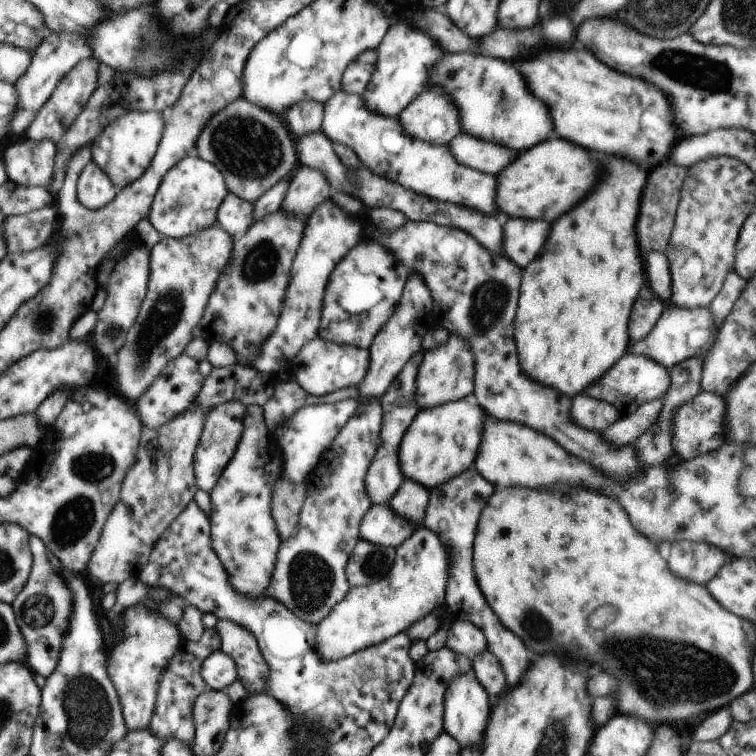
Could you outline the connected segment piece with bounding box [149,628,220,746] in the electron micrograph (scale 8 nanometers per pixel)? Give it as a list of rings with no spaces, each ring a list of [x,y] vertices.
[[[206,628],[198,642],[182,639],[158,684],[156,707],[149,727],[156,738],[165,742],[170,739],[180,740],[180,742],[186,742],[188,746],[193,746],[195,740],[194,716],[192,715],[194,702],[200,694],[208,690],[208,686],[202,678],[201,667],[204,660],[219,649],[220,636],[218,630],[214,630],[214,628]]]

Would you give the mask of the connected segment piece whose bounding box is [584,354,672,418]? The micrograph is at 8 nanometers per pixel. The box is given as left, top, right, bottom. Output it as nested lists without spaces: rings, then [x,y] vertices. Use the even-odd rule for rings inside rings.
[[[624,354],[604,376],[602,380],[596,380],[592,386],[588,386],[584,392],[596,400],[606,400],[612,406],[616,406],[620,418],[630,416],[632,410],[642,406],[644,402],[650,400],[664,400],[664,396],[670,390],[670,372],[646,356],[634,356],[634,354]]]

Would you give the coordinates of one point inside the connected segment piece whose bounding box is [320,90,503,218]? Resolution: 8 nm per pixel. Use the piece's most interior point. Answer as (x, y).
(379, 142)

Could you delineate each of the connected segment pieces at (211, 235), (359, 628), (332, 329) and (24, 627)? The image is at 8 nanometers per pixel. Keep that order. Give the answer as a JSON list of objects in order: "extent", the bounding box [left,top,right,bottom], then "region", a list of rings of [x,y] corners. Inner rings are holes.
[{"extent":[112,224,233,406],"region":[[[215,224],[212,228],[198,232],[196,236],[180,239],[164,237],[150,249],[148,292],[139,310],[138,319],[124,340],[124,346],[112,359],[112,364],[114,364],[112,372],[117,384],[117,393],[127,401],[136,406],[142,394],[150,388],[150,384],[162,374],[166,364],[170,364],[170,360],[181,356],[186,350],[186,346],[192,340],[192,332],[198,329],[200,320],[203,318],[208,298],[216,288],[218,276],[222,274],[222,268],[226,268],[226,264],[229,264],[230,256],[233,256],[233,245],[232,236]]]},{"extent":[316,528,448,660],"region":[[[420,528],[408,540],[404,540],[395,552],[396,562],[386,580],[370,586],[350,588],[344,599],[330,610],[326,619],[316,625],[316,648],[322,660],[340,660],[381,644],[444,602],[448,554],[440,538],[434,538],[432,530]]]},{"extent":[317,237,410,349],"region":[[[364,237],[330,274],[317,336],[326,342],[369,349],[378,332],[394,314],[409,274],[410,270],[384,246]]]},{"extent":[12,536,74,679],"region":[[[33,536],[29,545],[32,546],[33,568],[24,589],[16,596],[12,606],[17,628],[25,639],[24,642],[28,644],[25,664],[46,679],[56,670],[62,650],[62,638],[68,630],[74,600],[64,578],[58,576],[59,561],[47,552],[46,544],[38,536]]]}]

